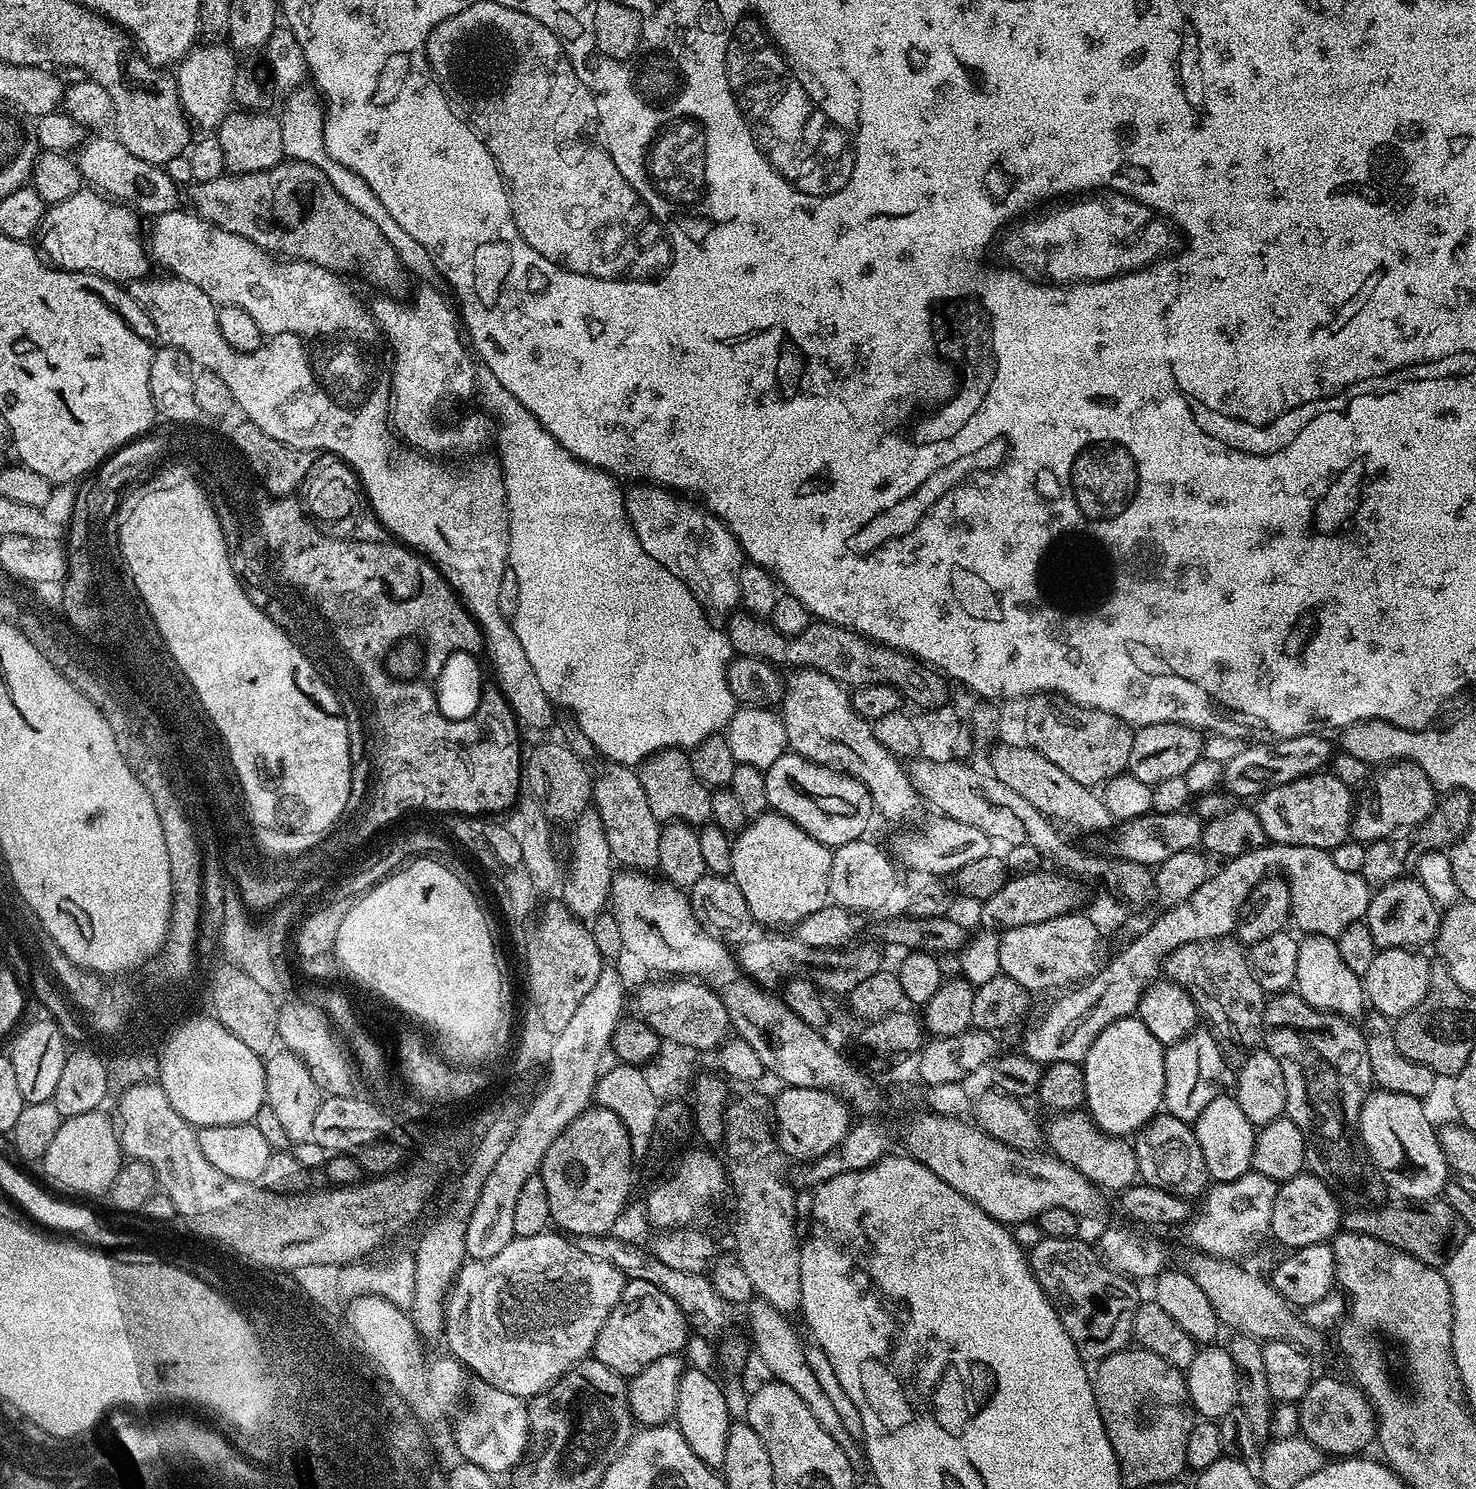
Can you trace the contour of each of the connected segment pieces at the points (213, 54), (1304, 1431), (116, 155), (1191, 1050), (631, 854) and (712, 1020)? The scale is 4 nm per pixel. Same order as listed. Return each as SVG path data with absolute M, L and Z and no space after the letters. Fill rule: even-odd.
M203 42L192 47L174 68L174 79L184 114L200 130L216 130L233 107L237 53L224 42ZM221 43L221 44L220 44ZM176 71L176 72L175 72ZM231 106L231 107L230 107Z
M1332 1376L1313 1379L1306 1394L1298 1401L1300 1409L1299 1435L1318 1446L1321 1452L1332 1458L1352 1458L1378 1436L1376 1409L1362 1389L1351 1382L1343 1384Z
M111 135L97 136L100 136L97 140L85 141L77 151L78 156L76 155L76 163L83 179L96 192L103 194L112 202L127 205L144 216L146 214L148 218L175 212L181 207L181 189L164 172L161 165L134 158L134 154L130 154L130 150L126 150L126 146L122 146L122 142Z
M1193 1030L1186 1038L1177 1044L1170 1044L1164 1050L1164 1103L1163 1107L1174 1118L1194 1122L1214 1102L1214 1098L1221 1095L1224 1084L1224 1052L1220 1049L1221 1041L1211 1031L1200 1032Z
M603 758L599 759L598 762L596 768L594 766L592 770L592 804L602 818L602 826L606 832L613 859L621 867L630 870L648 872L652 870L650 868L655 869L658 866L658 838L660 837L661 825L651 813L650 806L647 805L639 773L631 765L614 763Z
M652 978L656 980L652 980L649 984L644 984L640 989L636 992L636 1008L635 1011L638 1013L641 1020L645 1020L649 1026L659 1034L661 1040L664 1039L673 1039L675 1042L685 1043L686 1046L692 1046L699 1050L705 1050L705 1048L711 1048L711 1050L716 1050L720 1048L722 1043L728 1040L730 1036L730 1021L728 1019L728 1011L726 1010L726 1006L721 1002L720 996L718 993L712 991L709 985L701 982L696 978Z

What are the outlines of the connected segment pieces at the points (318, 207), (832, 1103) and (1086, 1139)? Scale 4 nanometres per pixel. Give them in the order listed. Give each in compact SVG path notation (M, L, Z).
M285 158L280 161L280 164L270 166L266 170L258 170L256 173L223 174L214 178L213 181L193 183L190 191L192 191L192 205L190 205L192 212L202 217L206 222L217 224L222 230L230 230L230 234L238 234L242 238L254 242L259 248L263 248L269 254L277 254L276 252L284 251L288 255L285 257L310 260L313 264L333 270L344 270L340 268L352 268L357 264L360 267L361 274L370 283L377 284L382 291L400 292L404 288L404 273L406 273L406 268L401 264L394 246L390 246L390 242L384 237L382 230L378 230L378 226L374 226L374 222L370 222L370 218L366 218L366 214L362 210L356 210L354 206L350 206L350 202L346 202L346 198L342 198L342 194L338 194L338 190L334 190L334 186L330 186L330 178L326 178L326 174L322 174L322 170L318 170L313 164Z
M784 1086L781 1089L776 1096L774 1131L776 1141L780 1144L784 1155L793 1161L811 1162L830 1154L830 1150L834 1150L834 1146L838 1146L848 1133L850 1127L849 1105L837 1093L823 1088Z
M1084 1110L1061 1112L1051 1118L1053 1120L1046 1124L1046 1144L1052 1147L1049 1148L1051 1155L1078 1170L1078 1174L1091 1180L1101 1190L1123 1190L1137 1183L1136 1150L1125 1137L1103 1132Z

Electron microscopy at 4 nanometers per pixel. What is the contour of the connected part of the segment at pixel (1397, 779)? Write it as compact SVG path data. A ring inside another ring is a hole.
M1404 759L1377 767L1371 777L1371 784L1372 808L1366 809L1365 812L1357 811L1350 820L1351 839L1365 846L1376 840L1395 837L1404 832L1403 828L1416 828L1438 803L1438 792L1432 779L1417 764Z

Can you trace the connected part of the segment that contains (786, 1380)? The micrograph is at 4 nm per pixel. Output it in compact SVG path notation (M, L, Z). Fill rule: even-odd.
M761 1298L753 1299L747 1307L750 1316L750 1324L754 1334L754 1342L752 1344L754 1350L758 1352L761 1362L765 1368L773 1375L775 1381L781 1384L788 1385L798 1393L803 1402L810 1407L810 1411L818 1423L827 1432L830 1437L842 1446L844 1454L853 1464L859 1463L862 1458L862 1448L859 1441L856 1441L847 1433L846 1426L840 1420L839 1413L835 1411L835 1407L831 1404L830 1398L827 1397L822 1386L818 1383L818 1378L811 1373L810 1367L806 1366L804 1342L801 1342L796 1334L793 1326L790 1324L791 1319L782 1315L778 1310L775 1310L770 1304Z

